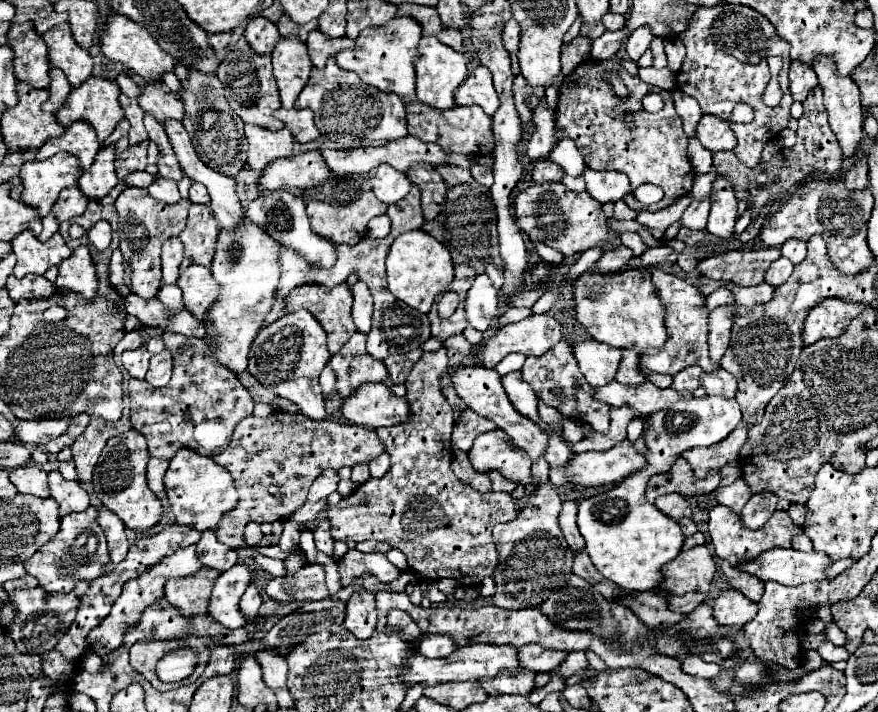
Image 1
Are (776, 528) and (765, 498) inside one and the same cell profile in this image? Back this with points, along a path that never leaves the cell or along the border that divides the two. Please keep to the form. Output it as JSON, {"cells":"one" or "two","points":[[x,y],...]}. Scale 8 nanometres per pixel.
{"cells":"two","points":[[739,514],[745,527],[756,531],[764,527],[765,523],[768,523],[769,519],[773,516],[773,513],[778,510]]}

